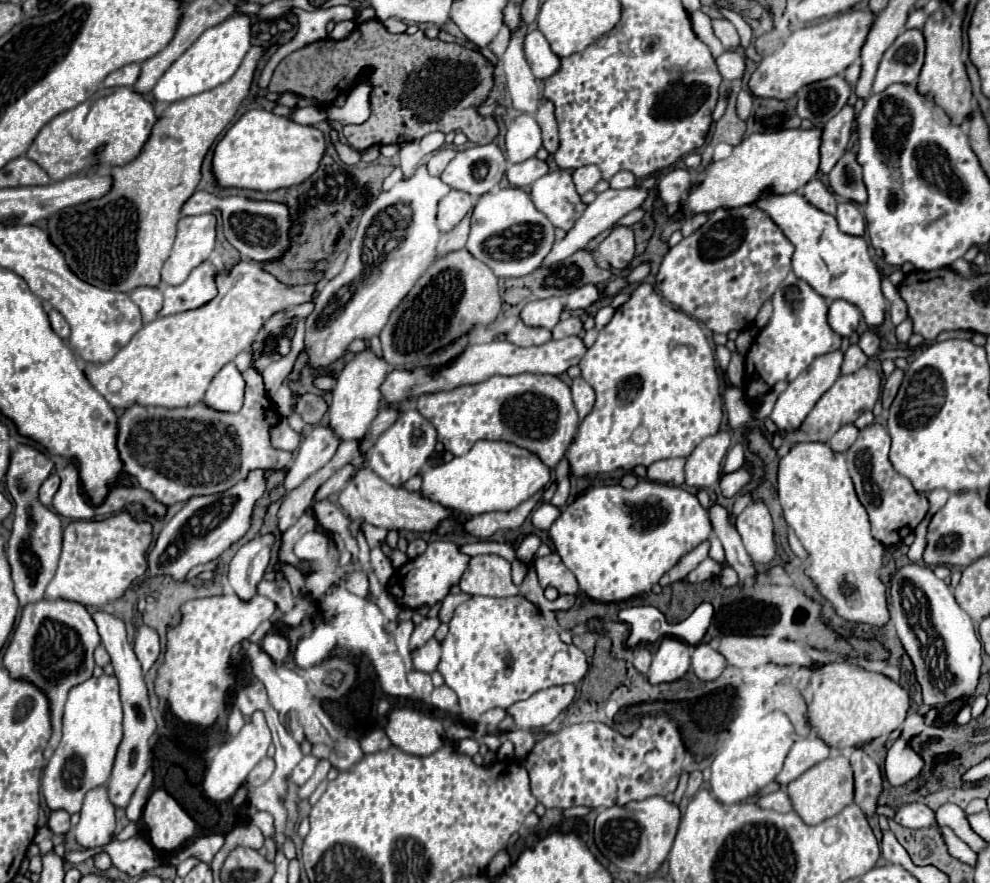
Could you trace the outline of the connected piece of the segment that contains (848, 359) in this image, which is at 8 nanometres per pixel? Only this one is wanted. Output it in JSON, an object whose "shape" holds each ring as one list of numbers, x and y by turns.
{"shape":[[851,344,849,350,845,352,845,360,843,360,841,372,843,372,843,374,853,374,853,372,857,372,859,368,863,368,865,364,867,364,867,356,863,354,863,350,861,350,857,344]]}

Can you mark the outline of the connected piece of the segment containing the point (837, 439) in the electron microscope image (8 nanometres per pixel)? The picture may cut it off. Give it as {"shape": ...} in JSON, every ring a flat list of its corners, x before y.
{"shape":[[855,424,843,426,841,430,837,430,837,434,833,434,833,438,829,440,829,446,831,446,835,452,847,452,849,446,857,440,857,434,859,434,859,430,855,428]]}

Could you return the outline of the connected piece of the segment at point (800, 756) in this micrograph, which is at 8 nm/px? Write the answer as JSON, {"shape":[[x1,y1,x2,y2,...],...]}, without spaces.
{"shape":[[817,736,801,738,793,744,793,748,787,754,787,760,783,764,783,770,775,778,781,786,787,786,791,780,801,776,805,770,813,768,815,764,823,762,829,756,829,744,825,744]]}

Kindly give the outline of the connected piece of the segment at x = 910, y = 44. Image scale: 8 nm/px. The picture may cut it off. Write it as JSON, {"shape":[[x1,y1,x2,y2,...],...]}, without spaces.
{"shape":[[911,28,897,36,897,40,887,48,879,64,873,92,885,90,893,82,917,84,919,72,925,58,925,36,921,30]]}

